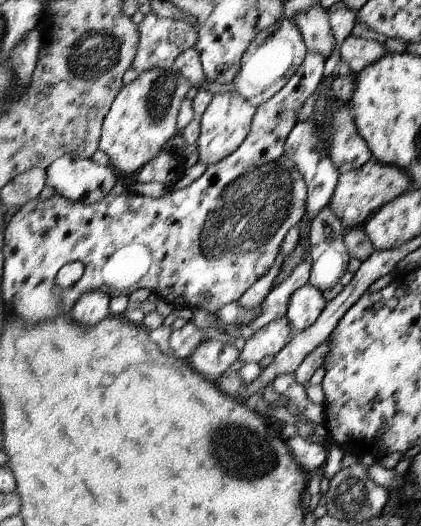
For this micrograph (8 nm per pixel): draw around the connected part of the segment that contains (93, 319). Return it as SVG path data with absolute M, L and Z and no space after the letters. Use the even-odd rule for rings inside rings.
M88 291L72 307L72 321L84 327L94 327L110 316L111 298L102 291Z

